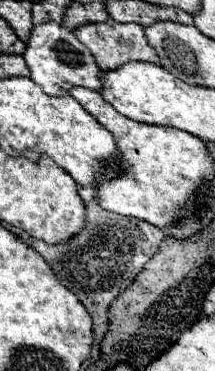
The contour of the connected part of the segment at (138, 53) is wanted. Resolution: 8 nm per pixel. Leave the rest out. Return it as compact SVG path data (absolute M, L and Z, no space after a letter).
M107 18L105 22L97 22L97 24L83 24L79 28L75 28L75 36L79 38L81 44L85 44L97 66L101 70L113 70L125 62L131 60L141 60L141 62L155 62L159 64L159 56L155 54L155 50L147 44L147 38L143 34L143 28L139 28L139 24L121 24L121 22L113 22L111 18Z

